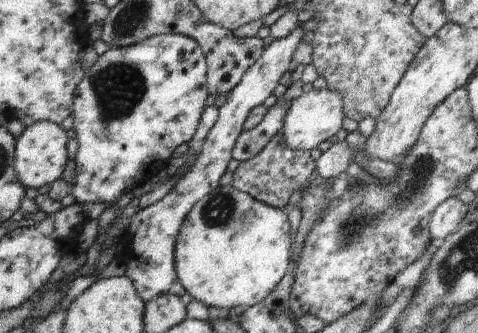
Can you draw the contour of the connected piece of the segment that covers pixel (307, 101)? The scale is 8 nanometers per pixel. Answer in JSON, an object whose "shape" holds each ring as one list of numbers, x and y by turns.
{"shape":[[312,89,307,93,302,93,297,99,293,100,285,125,282,128,282,134,286,144,292,150,308,151,312,148,318,148,324,140,330,140,332,136,336,136,342,130,342,122,346,118,345,98,341,92,334,89]]}

